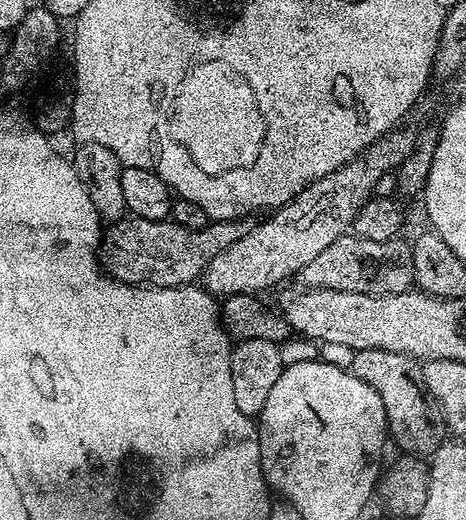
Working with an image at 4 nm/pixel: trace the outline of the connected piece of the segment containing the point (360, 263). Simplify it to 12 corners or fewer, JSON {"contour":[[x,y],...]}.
{"contour":[[342,234],[305,264],[313,290],[412,289],[411,242]]}

